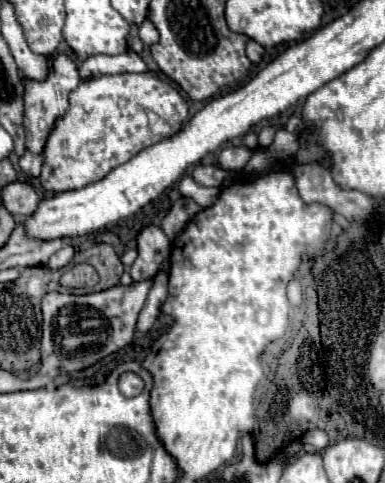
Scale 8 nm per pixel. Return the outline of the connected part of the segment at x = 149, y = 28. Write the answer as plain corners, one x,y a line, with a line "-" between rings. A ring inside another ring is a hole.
145,20
143,24
141,24
141,28
138,30
138,35
141,40
143,40
143,44
153,44
155,40
157,40
157,32
155,32
155,26
149,22
149,20

